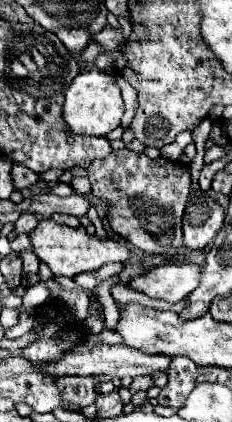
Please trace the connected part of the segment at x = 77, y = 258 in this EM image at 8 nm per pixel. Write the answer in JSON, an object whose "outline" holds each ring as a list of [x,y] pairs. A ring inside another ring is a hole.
{"outline":[[[50,218],[38,222],[36,230],[30,232],[30,238],[32,238],[34,254],[38,256],[38,260],[46,262],[54,274],[62,274],[62,276],[70,276],[70,278],[74,278],[80,272],[96,270],[110,262],[126,262],[130,256],[128,248],[118,240],[112,240],[112,238],[102,240],[96,234],[88,234],[86,228],[62,226]]]}

